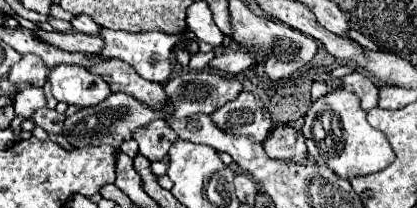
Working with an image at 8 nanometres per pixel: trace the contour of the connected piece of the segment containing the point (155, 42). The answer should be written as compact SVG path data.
M103 29L101 37L107 41L107 47L103 49L103 57L115 57L121 59L125 63L129 63L131 67L135 67L135 71L153 83L165 85L169 75L171 75L171 49L175 43L183 41L183 39L195 39L195 35L191 31L185 33L177 33L177 35L169 35L169 33L161 33L161 31L149 31L149 33L127 33L127 31L113 31L113 29Z

